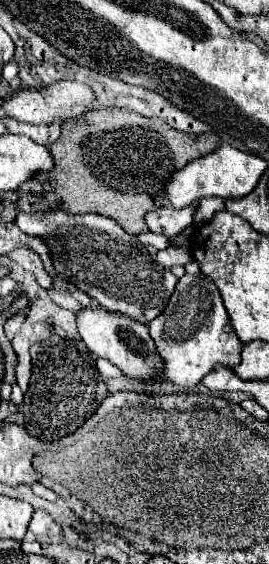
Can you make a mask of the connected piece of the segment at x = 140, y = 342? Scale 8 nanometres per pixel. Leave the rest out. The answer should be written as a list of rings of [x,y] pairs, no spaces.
[[[88,306],[78,312],[76,326],[78,326],[78,334],[80,334],[82,342],[86,344],[86,348],[92,354],[116,364],[128,378],[152,380],[162,366],[162,362],[156,354],[156,346],[148,334],[148,326],[140,324],[138,320],[132,320],[130,316],[122,316],[118,312]]]

